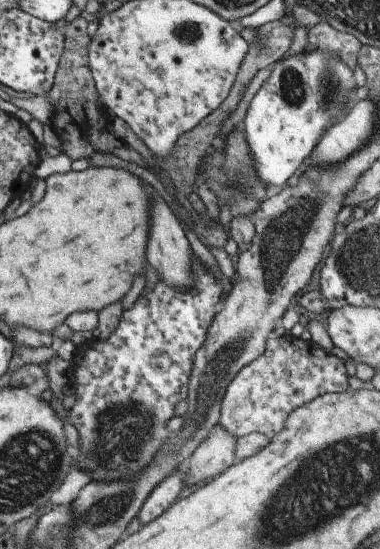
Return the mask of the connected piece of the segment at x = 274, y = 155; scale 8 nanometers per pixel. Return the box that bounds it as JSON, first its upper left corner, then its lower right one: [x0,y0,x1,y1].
[240,50,359,187]

